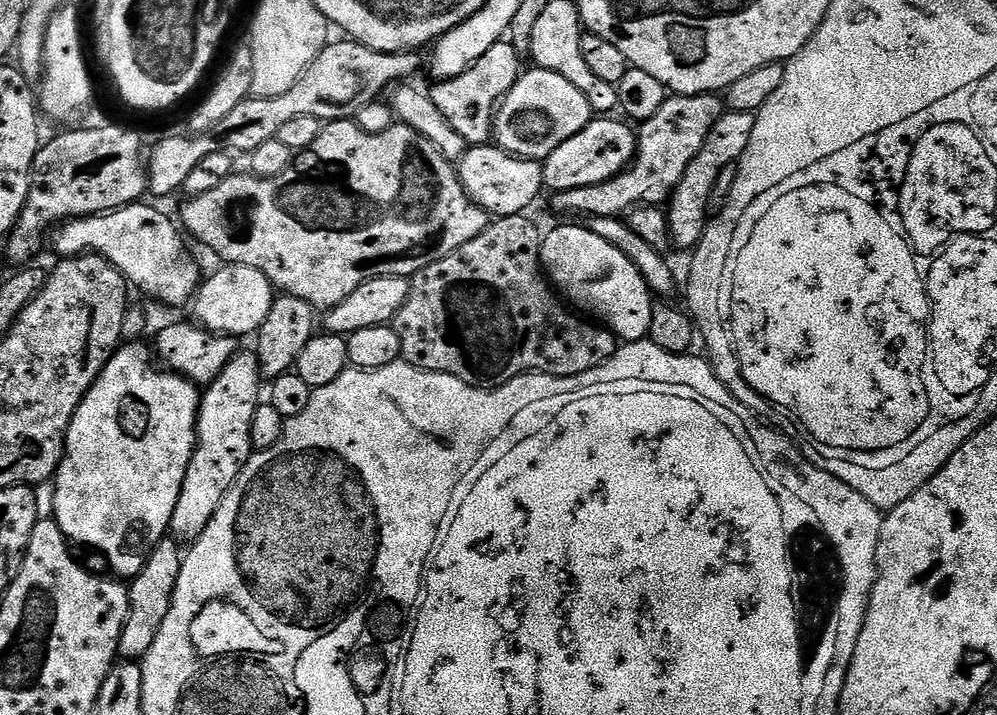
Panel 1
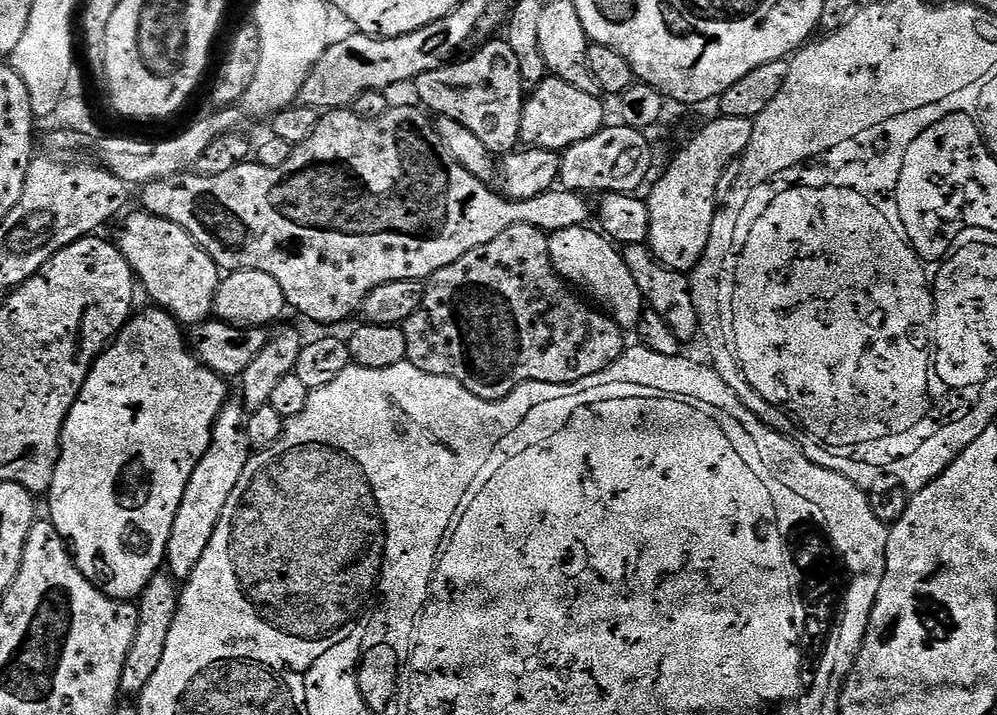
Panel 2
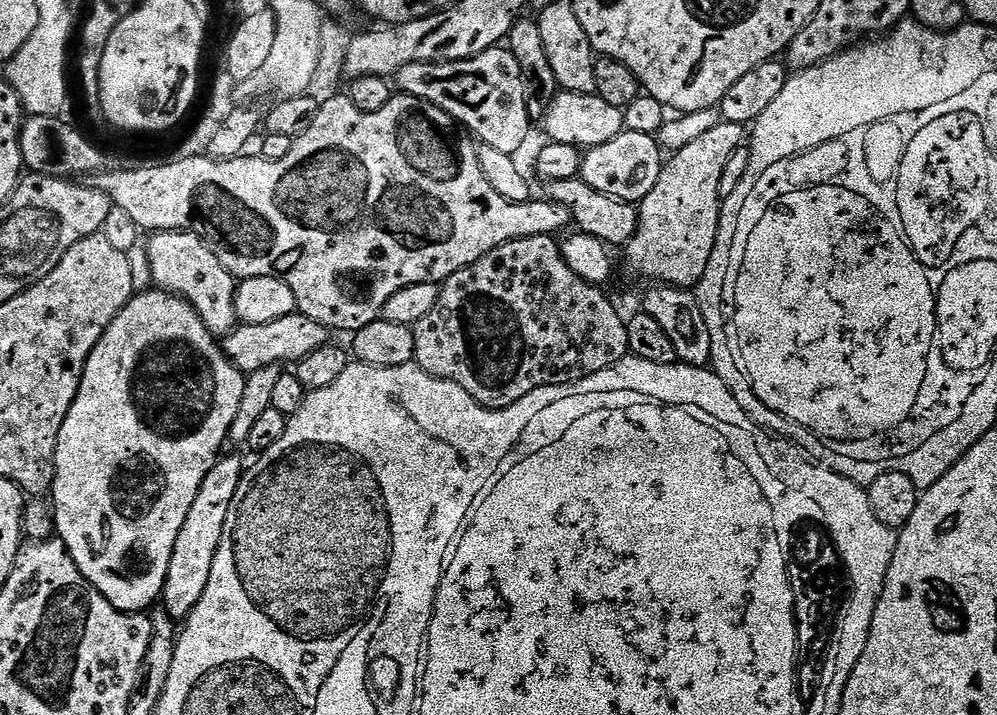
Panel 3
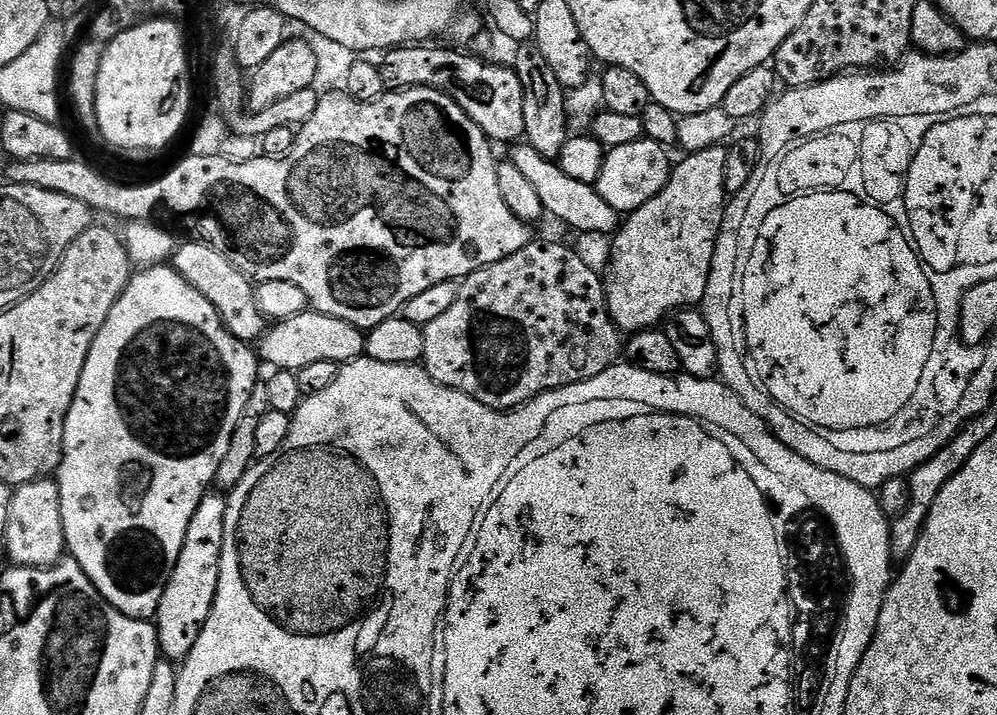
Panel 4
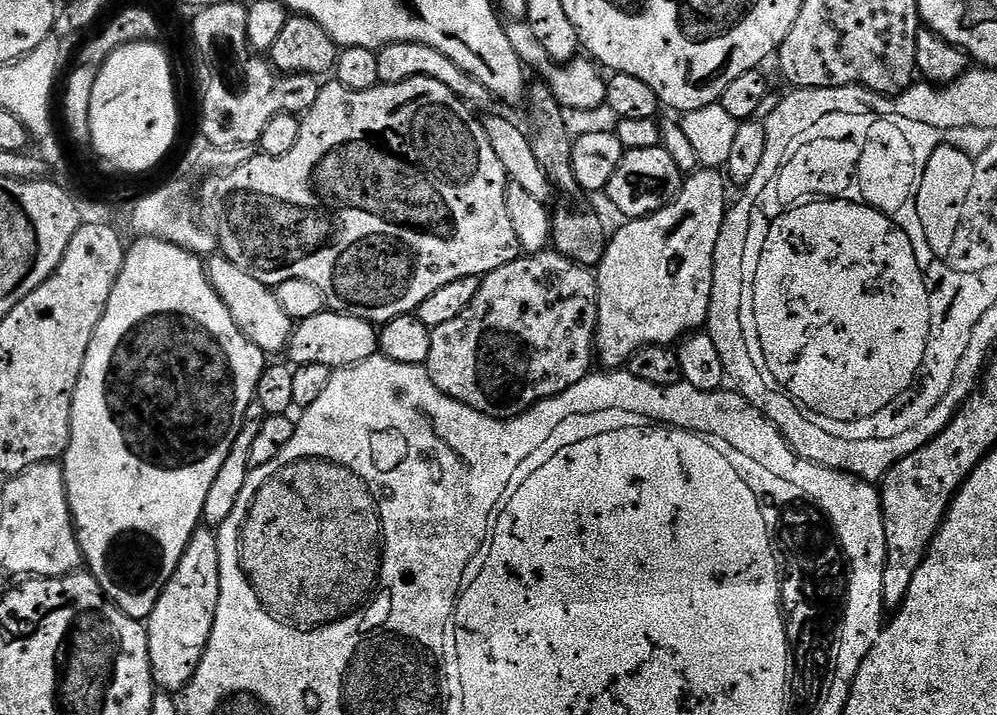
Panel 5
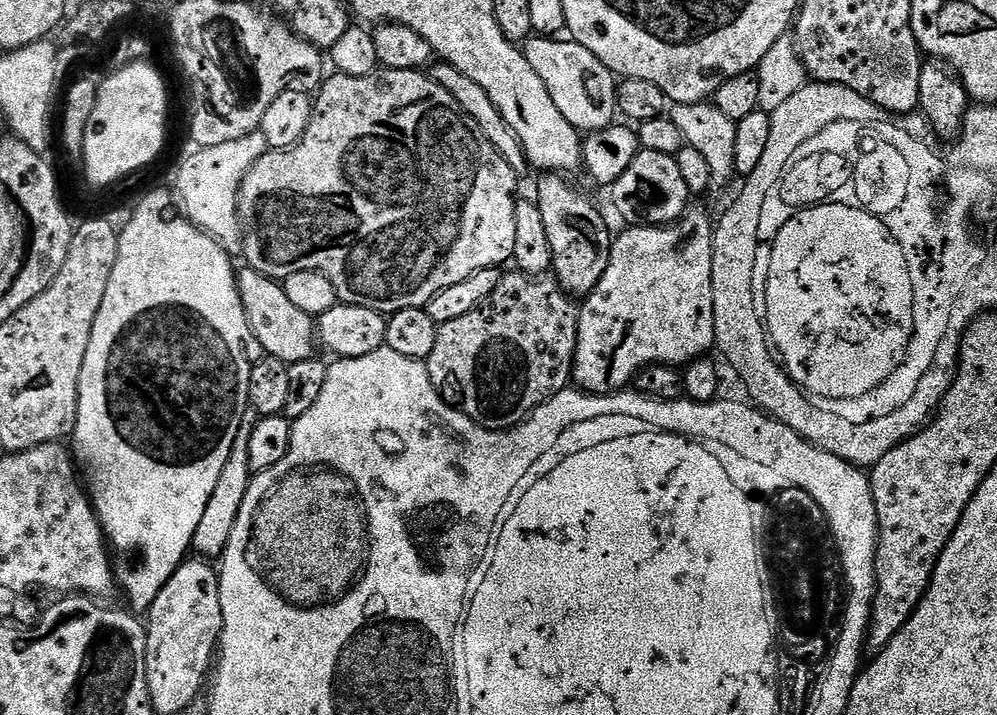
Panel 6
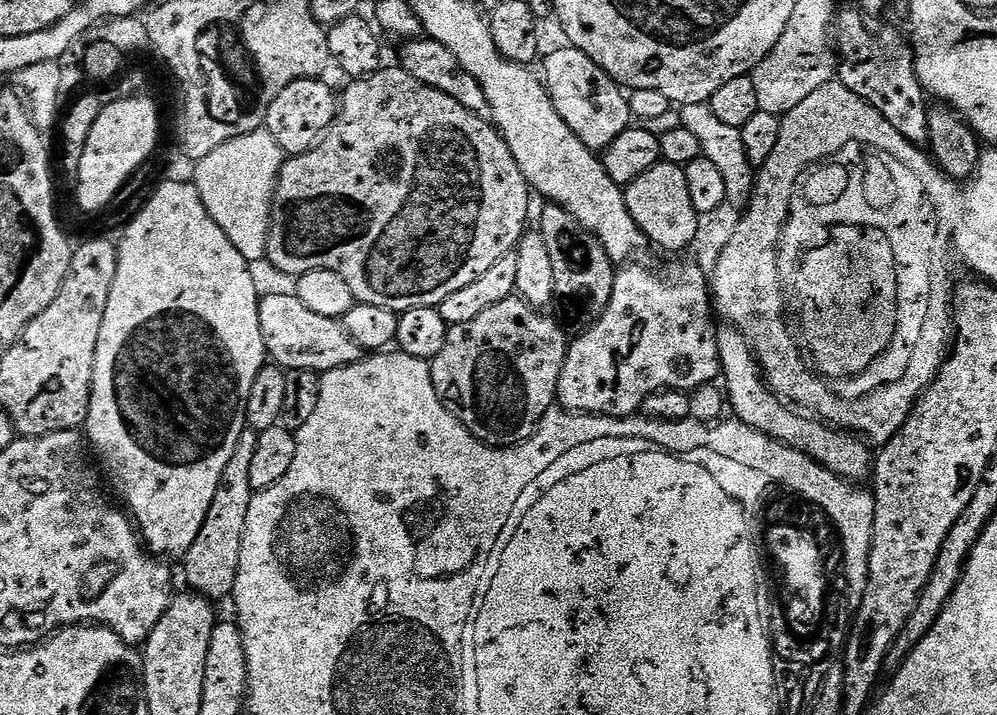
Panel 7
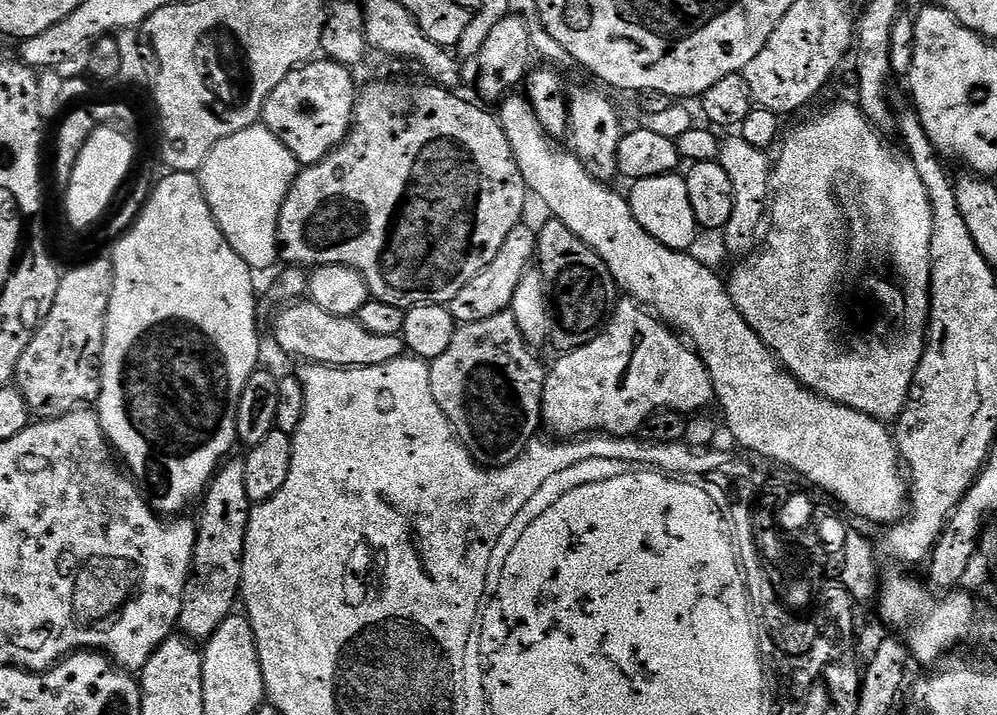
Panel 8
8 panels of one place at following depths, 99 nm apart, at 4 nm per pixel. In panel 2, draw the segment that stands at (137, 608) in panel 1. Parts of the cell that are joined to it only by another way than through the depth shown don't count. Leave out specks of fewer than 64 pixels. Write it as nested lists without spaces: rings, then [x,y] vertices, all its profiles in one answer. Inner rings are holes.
[[[167,571],[157,572],[146,586],[146,590],[138,598],[138,630],[126,658],[124,677],[120,683],[120,691],[125,697],[139,697],[141,690],[154,678],[154,670],[158,670],[158,662],[162,662],[162,654],[166,651],[166,638],[170,638],[170,628],[174,626],[176,611],[180,605],[181,589],[175,576]]]

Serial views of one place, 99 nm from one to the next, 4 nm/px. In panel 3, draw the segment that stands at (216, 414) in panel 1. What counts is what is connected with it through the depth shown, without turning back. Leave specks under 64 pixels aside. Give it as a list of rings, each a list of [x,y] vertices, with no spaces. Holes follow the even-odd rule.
[[[221,455],[210,474],[206,474],[198,490],[198,498],[194,498],[194,506],[190,506],[186,522],[182,522],[182,530],[178,530],[178,542],[174,542],[174,554],[170,554],[170,570],[166,570],[162,597],[163,611],[169,612],[174,618],[187,617],[192,608],[198,606],[198,598],[202,598],[206,582],[210,582],[210,566],[214,566],[214,554],[222,542],[226,514],[230,510],[230,502],[234,502],[234,494],[244,470],[245,465],[240,464],[238,457]]]

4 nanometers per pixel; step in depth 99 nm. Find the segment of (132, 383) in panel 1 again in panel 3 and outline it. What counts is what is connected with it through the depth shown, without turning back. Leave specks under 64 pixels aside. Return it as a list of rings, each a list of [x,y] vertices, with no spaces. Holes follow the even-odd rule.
[[[164,290],[151,291],[144,293],[141,291],[133,295],[131,302],[118,314],[118,318],[110,322],[98,346],[94,346],[86,362],[78,394],[58,434],[56,473],[50,489],[50,508],[54,513],[55,535],[68,547],[68,552],[74,558],[78,570],[118,611],[133,614],[151,609],[153,607],[151,604],[155,600],[157,603],[163,597],[166,570],[170,570],[170,554],[174,554],[174,542],[178,542],[178,530],[182,530],[182,522],[186,522],[186,514],[190,512],[190,506],[194,506],[194,498],[198,498],[198,490],[206,474],[210,474],[210,470],[222,455],[224,450],[222,448],[228,440],[228,431],[234,422],[234,414],[238,414],[238,406],[242,402],[242,390],[246,379],[245,373],[239,372],[228,361],[228,355],[218,343],[217,337],[213,336],[210,330],[206,330],[202,318],[187,302]]]

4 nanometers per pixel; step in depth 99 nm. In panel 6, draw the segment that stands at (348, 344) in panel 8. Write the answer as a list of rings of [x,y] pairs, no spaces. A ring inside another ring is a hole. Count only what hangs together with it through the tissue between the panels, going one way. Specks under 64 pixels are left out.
[[[247,266],[239,269],[238,283],[250,330],[254,330],[254,338],[258,338],[264,356],[273,356],[283,364],[290,365],[311,360],[317,355],[316,320],[310,314],[298,310],[298,306],[294,306],[294,302],[286,298],[283,283],[269,280],[261,272],[255,272]]]

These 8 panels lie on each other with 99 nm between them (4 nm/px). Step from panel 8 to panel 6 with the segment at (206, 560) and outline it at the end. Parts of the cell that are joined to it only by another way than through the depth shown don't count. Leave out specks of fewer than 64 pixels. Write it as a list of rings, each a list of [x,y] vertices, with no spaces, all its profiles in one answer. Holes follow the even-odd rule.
[[[251,410],[242,418],[238,438],[234,438],[234,450],[230,450],[230,458],[226,458],[226,467],[223,468],[222,474],[218,478],[218,486],[214,486],[214,494],[210,494],[210,502],[206,502],[206,511],[202,514],[202,522],[198,522],[198,530],[194,530],[192,548],[197,557],[223,557],[226,544],[230,542],[230,534],[234,531],[234,524],[238,522],[238,512],[242,510],[242,502],[246,499],[246,490],[254,475],[250,470],[250,436],[257,419],[256,413]]]

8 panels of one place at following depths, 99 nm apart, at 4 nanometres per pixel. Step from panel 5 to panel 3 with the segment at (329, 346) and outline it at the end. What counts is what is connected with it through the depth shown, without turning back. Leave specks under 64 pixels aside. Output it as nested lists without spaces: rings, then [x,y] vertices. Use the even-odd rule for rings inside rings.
[[[299,311],[291,312],[286,318],[278,318],[278,322],[265,324],[241,324],[223,337],[222,347],[228,355],[228,361],[239,372],[245,374],[254,370],[262,370],[262,366],[279,364],[281,366],[295,365],[297,360],[306,358],[310,350],[318,350],[318,346],[329,343],[330,332],[310,318],[301,316]]]

